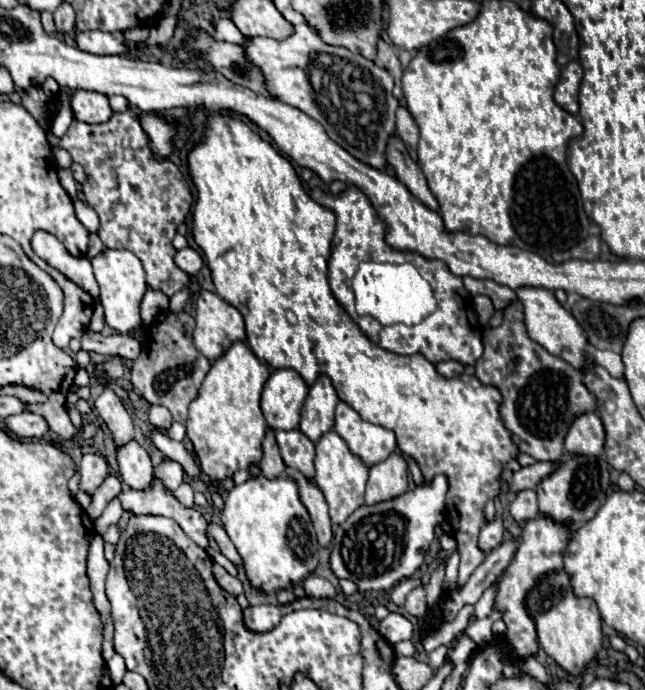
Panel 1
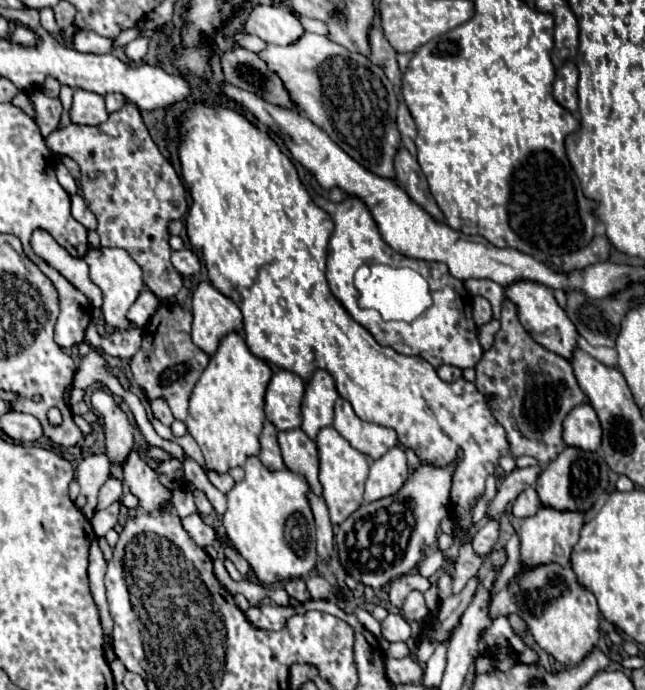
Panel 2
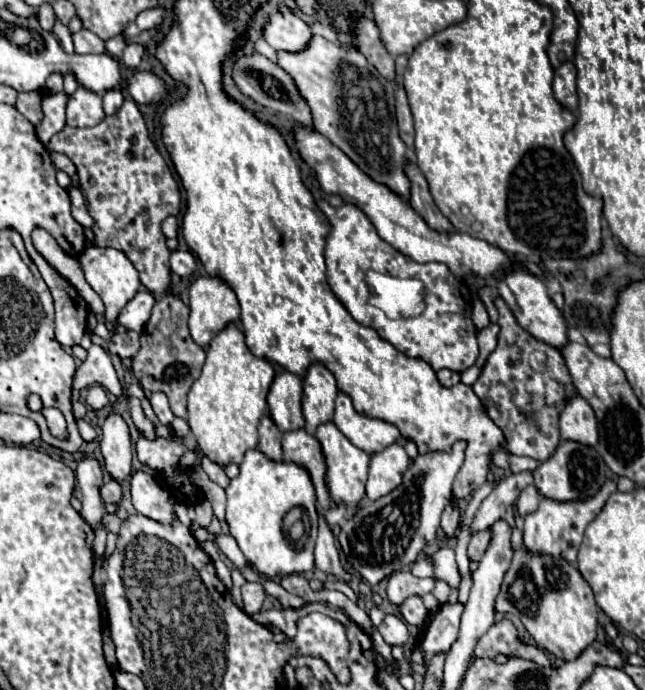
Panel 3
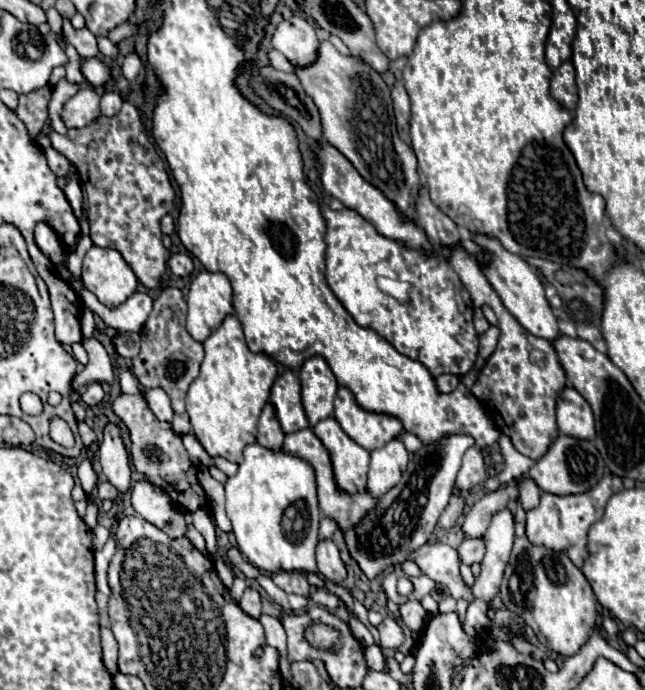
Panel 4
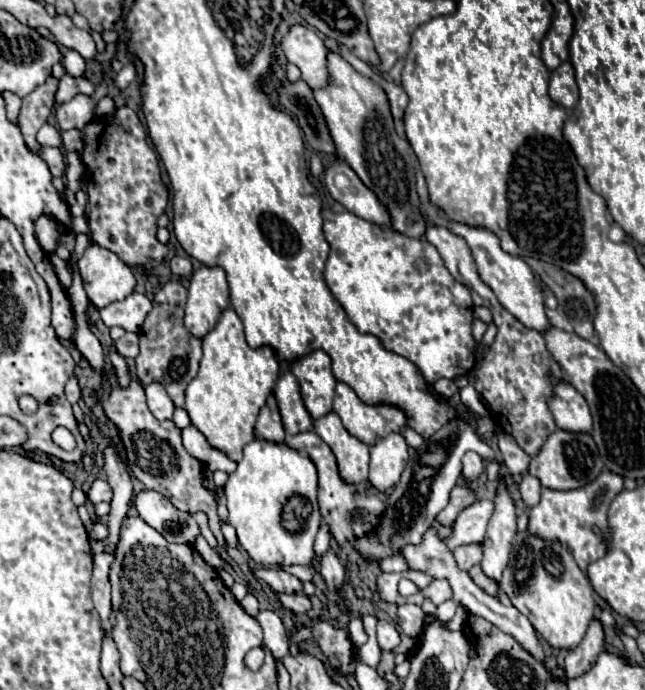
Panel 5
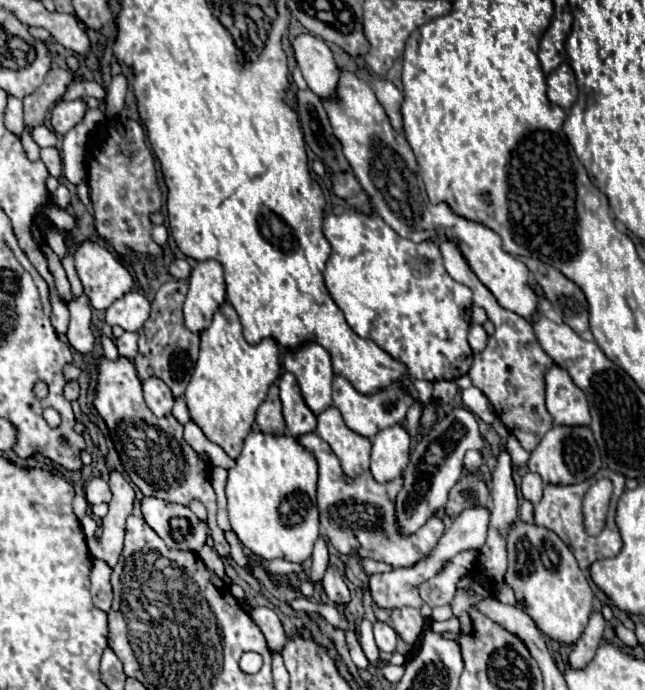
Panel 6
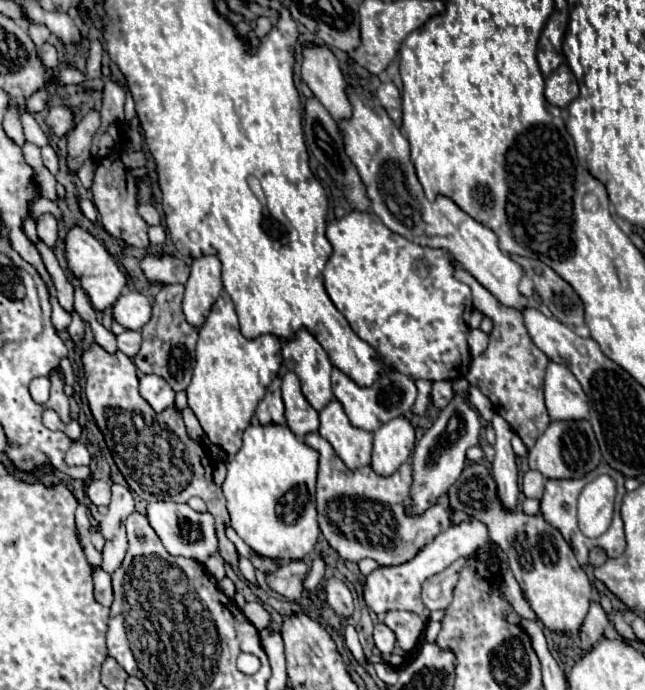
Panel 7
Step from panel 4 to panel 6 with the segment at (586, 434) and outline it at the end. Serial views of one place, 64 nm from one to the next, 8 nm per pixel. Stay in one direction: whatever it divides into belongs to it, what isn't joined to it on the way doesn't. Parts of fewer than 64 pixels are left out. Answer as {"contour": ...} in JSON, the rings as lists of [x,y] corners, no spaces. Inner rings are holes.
{"contour":[[[552,366],[546,372],[546,408],[556,424],[590,424],[588,398],[560,366]]]}

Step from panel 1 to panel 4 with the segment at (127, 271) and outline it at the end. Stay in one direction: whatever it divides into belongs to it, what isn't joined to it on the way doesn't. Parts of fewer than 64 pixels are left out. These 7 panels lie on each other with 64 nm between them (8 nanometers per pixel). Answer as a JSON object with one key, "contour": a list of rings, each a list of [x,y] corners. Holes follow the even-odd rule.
{"contour":[[[92,246],[82,262],[84,286],[108,308],[134,294],[138,278],[124,258],[112,248]]]}

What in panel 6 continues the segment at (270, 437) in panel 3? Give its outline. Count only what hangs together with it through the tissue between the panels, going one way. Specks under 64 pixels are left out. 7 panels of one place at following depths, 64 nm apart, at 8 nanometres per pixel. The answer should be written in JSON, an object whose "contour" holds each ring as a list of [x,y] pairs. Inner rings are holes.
{"contour":[[[276,384],[270,386],[266,400],[260,404],[260,408],[256,412],[256,424],[262,432],[270,432],[270,434],[286,432],[286,424],[284,424],[284,416],[282,416],[282,402],[280,402]]]}

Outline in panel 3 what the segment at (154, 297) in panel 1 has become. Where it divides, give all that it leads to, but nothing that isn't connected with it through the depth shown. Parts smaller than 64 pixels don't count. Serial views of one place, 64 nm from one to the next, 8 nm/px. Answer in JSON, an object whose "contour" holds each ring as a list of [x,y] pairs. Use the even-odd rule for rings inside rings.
{"contour":[[[140,290],[118,314],[116,324],[126,328],[126,330],[134,330],[134,332],[142,332],[144,324],[150,318],[154,306],[154,296],[148,290]]]}

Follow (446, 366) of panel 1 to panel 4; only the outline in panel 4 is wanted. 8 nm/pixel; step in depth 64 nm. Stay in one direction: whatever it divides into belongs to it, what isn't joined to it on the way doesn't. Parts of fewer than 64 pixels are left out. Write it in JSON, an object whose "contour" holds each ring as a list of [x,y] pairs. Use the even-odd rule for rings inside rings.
{"contour":[[[444,374],[444,376],[438,376],[436,378],[436,386],[442,394],[448,394],[448,392],[454,392],[456,386],[458,386],[460,378],[458,376],[452,376],[452,374]]]}

